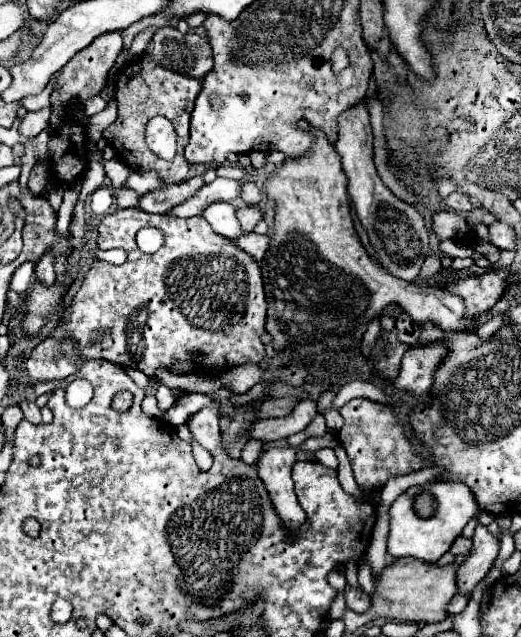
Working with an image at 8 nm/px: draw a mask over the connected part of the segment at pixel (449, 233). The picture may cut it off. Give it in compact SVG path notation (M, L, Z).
M440 211L432 217L432 231L438 237L438 241L450 239L454 243L472 243L472 231L466 225L466 221L454 213L454 211Z

